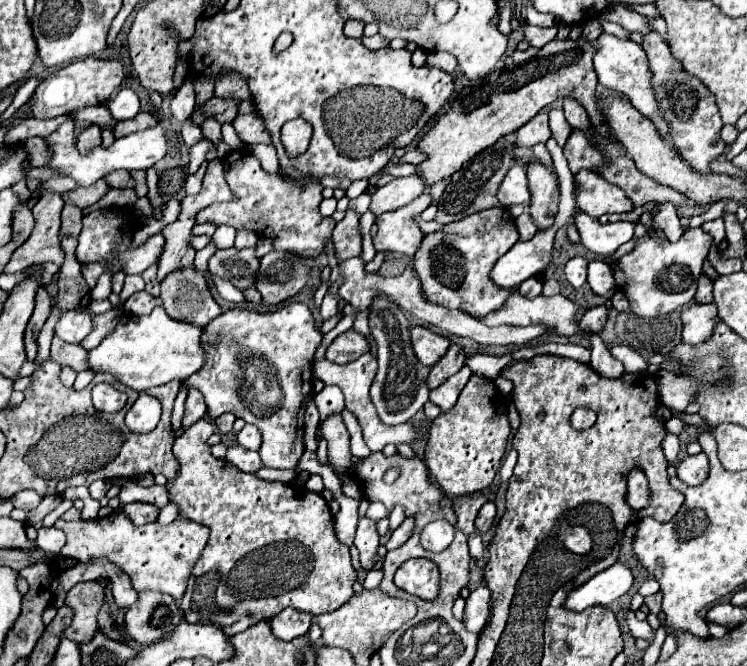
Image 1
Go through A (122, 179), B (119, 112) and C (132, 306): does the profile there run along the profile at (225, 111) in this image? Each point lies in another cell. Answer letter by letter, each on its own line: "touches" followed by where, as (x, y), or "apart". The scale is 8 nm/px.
A: apart
B: apart
C: apart

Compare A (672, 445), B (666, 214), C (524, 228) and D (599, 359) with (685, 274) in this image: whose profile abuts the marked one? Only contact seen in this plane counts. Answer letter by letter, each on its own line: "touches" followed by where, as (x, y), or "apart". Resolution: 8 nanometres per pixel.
A: apart
B: touches (679, 238)
C: apart
D: apart

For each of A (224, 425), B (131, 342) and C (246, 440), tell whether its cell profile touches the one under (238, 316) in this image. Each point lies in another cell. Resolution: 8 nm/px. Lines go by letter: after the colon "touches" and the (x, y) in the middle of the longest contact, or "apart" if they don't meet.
A: touches (224, 413)
B: touches (206, 356)
C: touches (259, 433)

